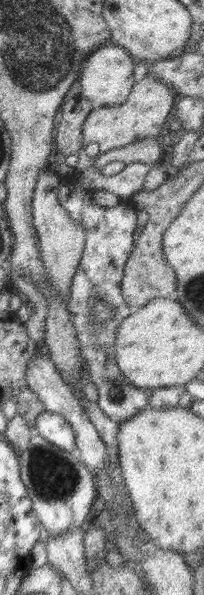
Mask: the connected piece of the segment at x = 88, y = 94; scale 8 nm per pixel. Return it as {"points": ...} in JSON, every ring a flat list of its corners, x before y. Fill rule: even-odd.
{"points":[[106,46,99,48,90,54,84,63,78,79,81,85,81,96,92,102,92,109,99,107,113,107,121,105,131,94,131,89,135,85,134,65,136,60,132,58,128,51,120,46]]}

